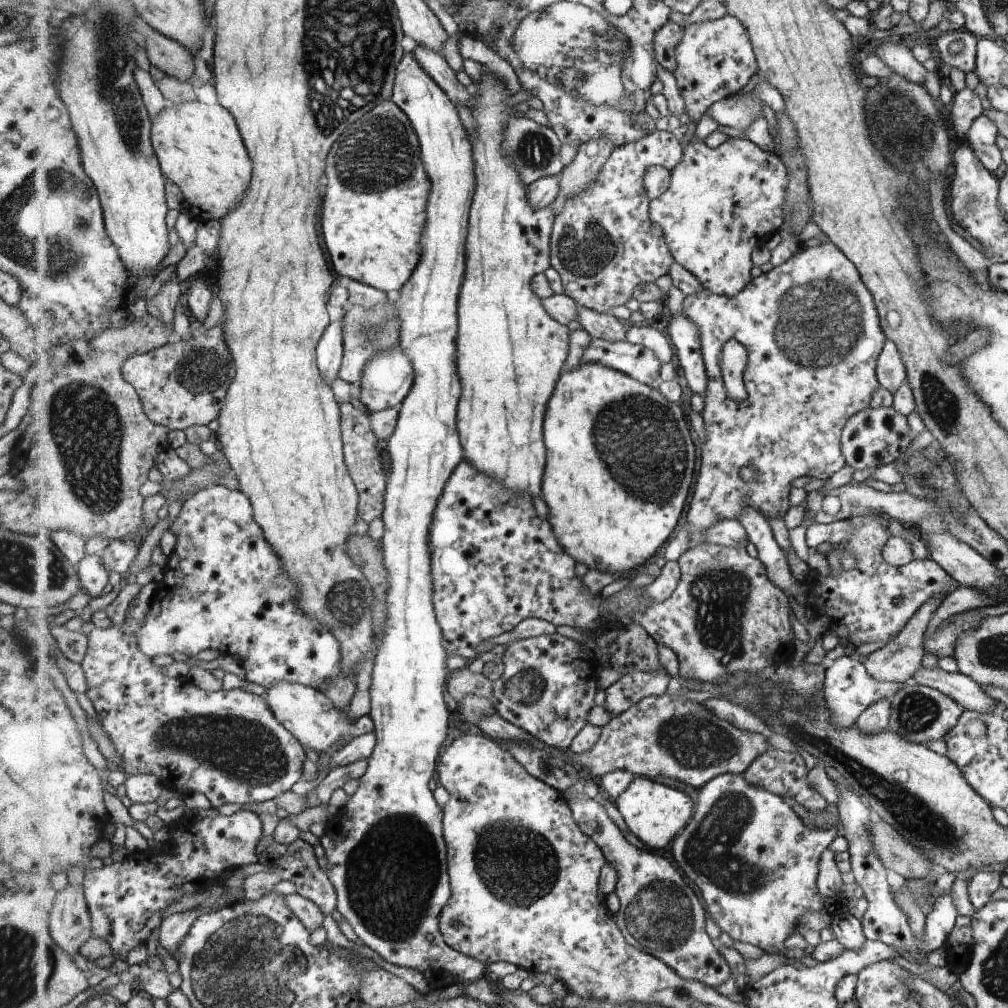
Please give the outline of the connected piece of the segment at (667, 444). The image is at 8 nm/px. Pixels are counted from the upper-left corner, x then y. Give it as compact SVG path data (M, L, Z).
M585 363L573 370L562 372L552 400L549 401L544 422L544 439L548 457L542 482L542 498L548 506L547 519L553 527L556 537L564 549L576 559L576 562L585 564L589 569L611 573L619 578L633 575L639 572L645 562L649 562L659 552L659 548L671 538L671 534L675 532L675 528L683 516L683 510L685 510L687 498L689 498L689 490L691 490L691 484L695 478L697 452L695 452L695 442L693 442L689 425L681 406L670 401L659 387L646 385L623 372L599 363Z

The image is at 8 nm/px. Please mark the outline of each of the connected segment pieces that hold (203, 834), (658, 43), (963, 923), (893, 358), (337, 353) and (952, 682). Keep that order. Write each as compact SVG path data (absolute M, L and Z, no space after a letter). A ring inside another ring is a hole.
M237 811L229 816L218 814L200 819L184 815L168 825L169 838L159 849L147 850L125 857L120 862L105 865L100 869L88 870L83 882L84 895L92 916L92 936L105 939L114 952L114 963L109 968L111 974L121 975L129 970L127 958L131 950L149 942L153 930L163 922L165 910L179 898L197 892L207 892L233 871L249 864L260 862L255 846L263 838L261 818L253 811Z
M670 21L656 34L654 49L657 49L657 62L664 69L675 72L677 45L684 35L683 25Z
M955 914L955 917L956 921L944 942L943 948L945 948L945 952L947 952L945 958L946 966L951 972L958 975L963 972L967 966L974 938L971 918L958 914Z
M885 340L883 343L876 373L880 380L880 387L891 394L899 388L899 385L905 383L906 374L903 363L896 346L891 341Z
M344 318L331 323L318 346L318 367L327 385L340 376L344 357Z
M938 666L934 668L919 667L911 676L911 683L925 685L941 691L954 701L957 701L964 710L992 714L997 710L996 703L988 697L981 687L969 677L959 672L949 674Z

